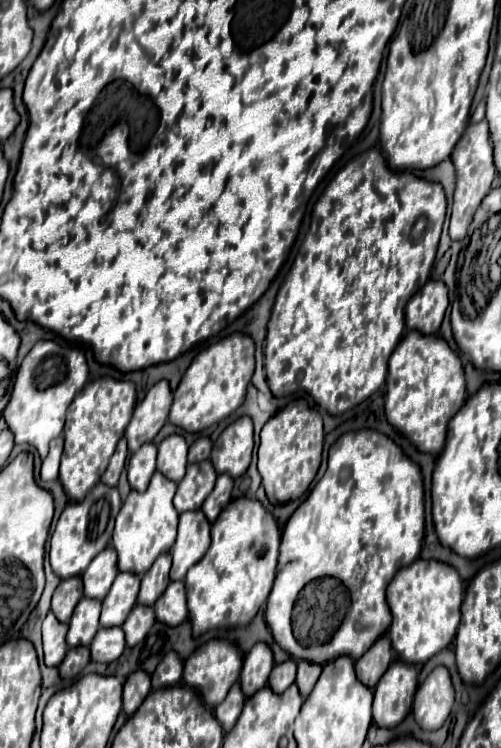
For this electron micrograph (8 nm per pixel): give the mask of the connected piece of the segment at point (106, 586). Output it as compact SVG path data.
M108 546L106 550L102 550L90 562L88 570L82 576L82 580L84 580L84 596L86 598L102 600L104 594L108 594L108 590L110 590L116 574L118 574L118 568L116 568L116 550L112 546Z

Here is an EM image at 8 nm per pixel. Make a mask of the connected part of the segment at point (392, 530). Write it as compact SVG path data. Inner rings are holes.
M358 430L342 434L328 454L328 468L322 480L314 486L308 498L298 506L282 530L279 547L278 572L274 588L266 604L266 622L272 630L274 640L282 650L286 650L296 660L308 660L316 664L332 662L340 656L360 658L376 638L384 636L392 616L386 604L386 586L398 572L398 568L412 564L420 556L420 546L424 538L424 484L418 464L404 456L400 446L396 446L388 436L376 430ZM348 468L350 478L340 482L340 472ZM326 576L348 582L352 590L352 604L338 630L324 644L302 646L292 630L292 610L301 589L312 580Z

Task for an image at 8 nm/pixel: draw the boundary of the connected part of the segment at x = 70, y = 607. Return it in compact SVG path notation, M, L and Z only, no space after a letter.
M80 576L62 580L52 596L52 612L60 622L70 622L70 616L76 608L76 604L82 598L82 580Z

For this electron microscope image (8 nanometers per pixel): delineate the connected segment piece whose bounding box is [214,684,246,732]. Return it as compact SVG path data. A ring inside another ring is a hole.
M236 684L236 686L232 686L232 690L228 692L226 700L224 700L220 706L214 708L214 716L216 716L216 720L220 722L220 726L222 726L224 732L230 732L230 730L232 730L232 726L236 724L236 720L238 720L238 716L240 716L240 712L242 712L244 702L246 702L246 698L244 698L244 694L242 694L242 690L240 690L240 684Z

